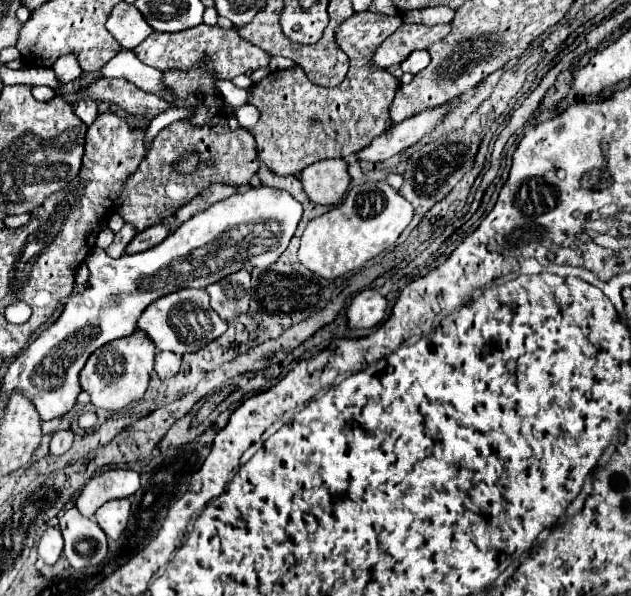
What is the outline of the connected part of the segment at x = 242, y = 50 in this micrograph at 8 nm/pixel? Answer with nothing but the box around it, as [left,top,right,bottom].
[132,24,270,80]

